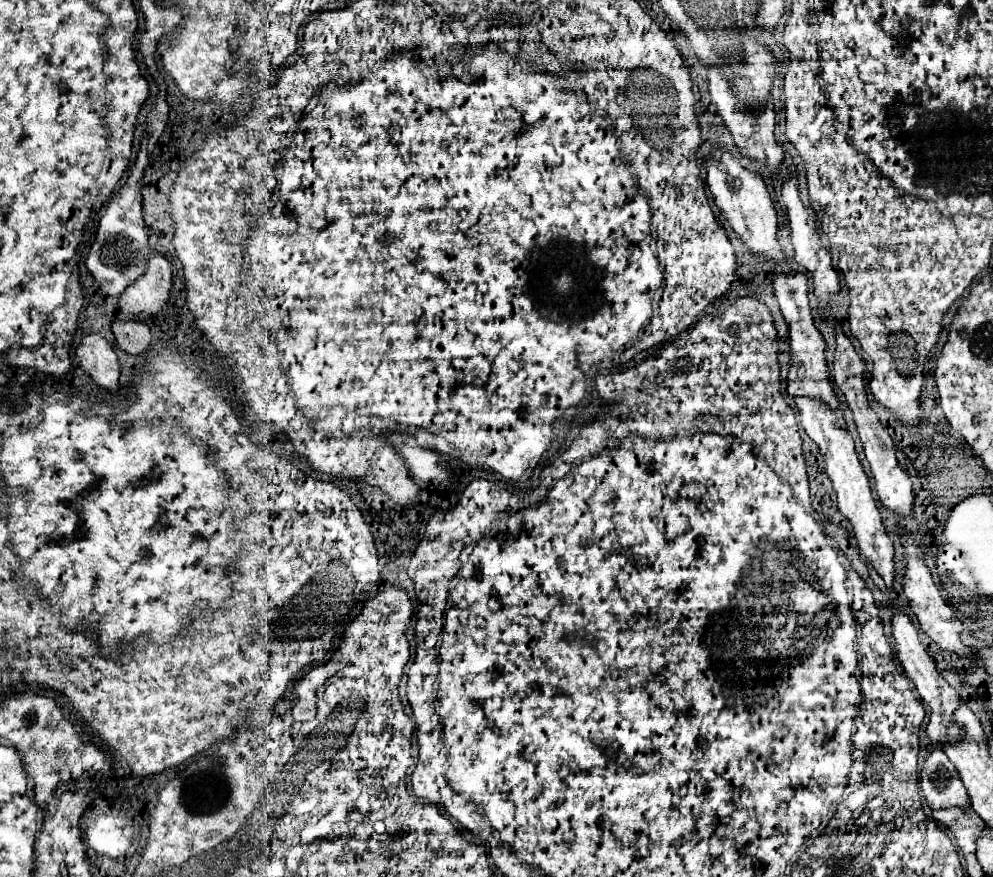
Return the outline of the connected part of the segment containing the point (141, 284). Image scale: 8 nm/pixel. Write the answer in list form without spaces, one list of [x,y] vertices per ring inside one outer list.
[[[150,254],[146,270],[120,296],[124,314],[156,314],[166,304],[172,286],[170,262],[160,254]]]

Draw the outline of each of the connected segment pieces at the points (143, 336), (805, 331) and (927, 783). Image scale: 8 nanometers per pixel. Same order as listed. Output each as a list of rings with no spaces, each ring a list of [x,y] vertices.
[[[118,318],[118,320],[112,322],[112,332],[116,336],[118,348],[132,354],[132,356],[138,356],[150,344],[150,330],[140,320],[122,320],[122,318]]]
[[[794,272],[792,276],[776,274],[772,278],[772,288],[774,288],[774,296],[780,304],[780,312],[782,312],[784,320],[788,322],[788,328],[790,328],[790,336],[788,336],[790,372],[788,372],[788,388],[786,388],[788,394],[820,398],[826,404],[830,404],[832,408],[838,408],[836,394],[828,382],[828,366],[826,366],[826,356],[824,356],[826,344],[824,344],[824,338],[822,338],[820,330],[816,328],[812,312],[810,312],[806,274],[802,274],[802,272]]]
[[[938,748],[922,764],[920,788],[926,804],[936,808],[970,808],[970,798],[948,756]]]

